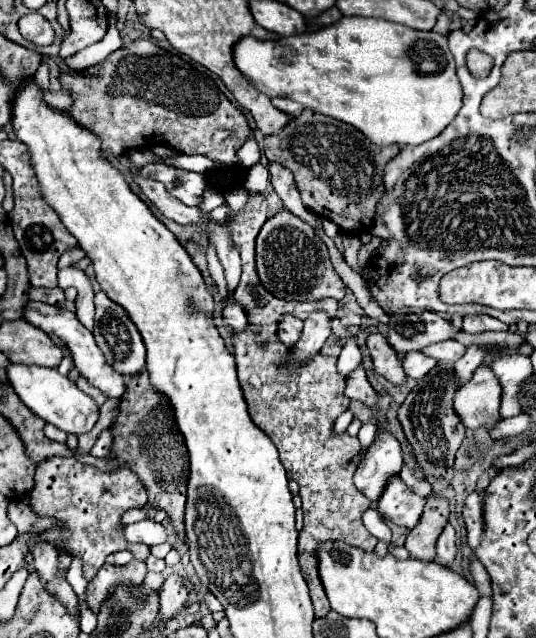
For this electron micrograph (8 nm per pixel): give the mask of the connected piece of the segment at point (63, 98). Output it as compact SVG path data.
M59 89L55 93L53 91L47 91L45 93L45 103L51 105L51 107L55 107L55 109L61 109L61 111L69 109L71 107L71 101L73 101L73 97L67 91L63 91L63 89Z

